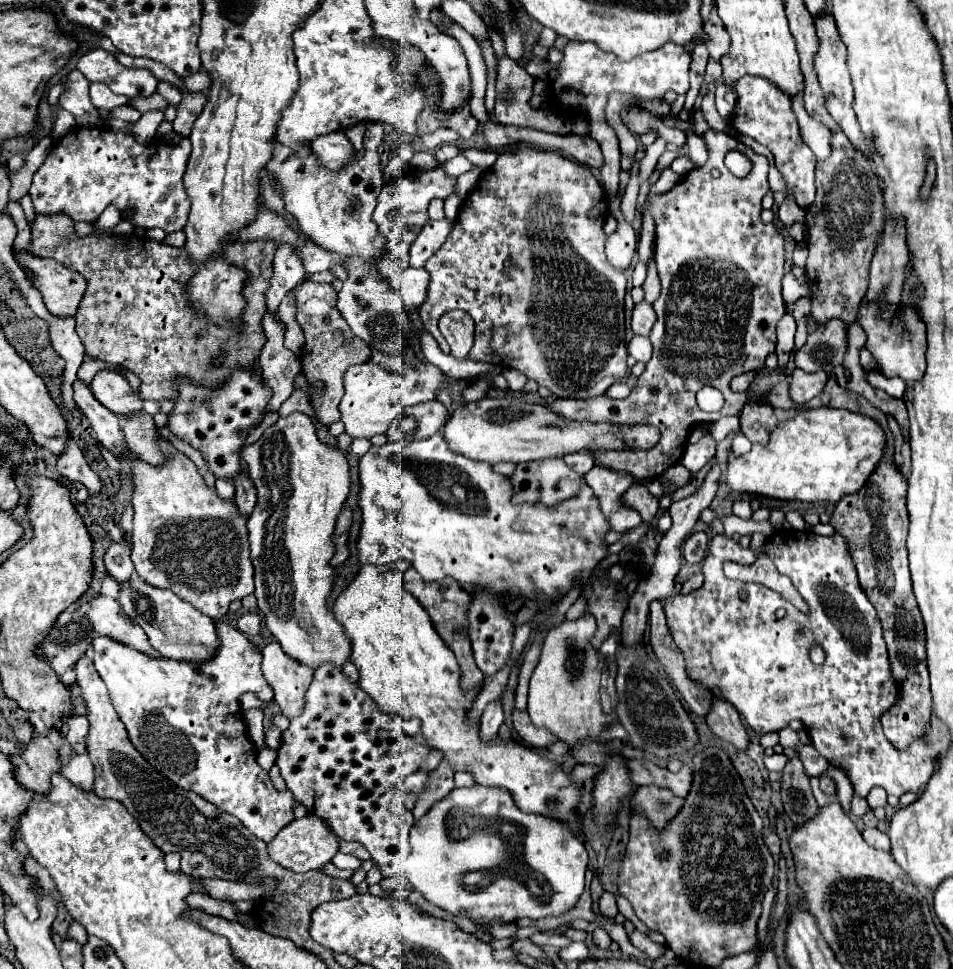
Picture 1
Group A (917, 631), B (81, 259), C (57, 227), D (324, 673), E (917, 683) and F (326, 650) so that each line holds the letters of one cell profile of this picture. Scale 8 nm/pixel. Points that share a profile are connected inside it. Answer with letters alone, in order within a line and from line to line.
A E
B C
D
F

